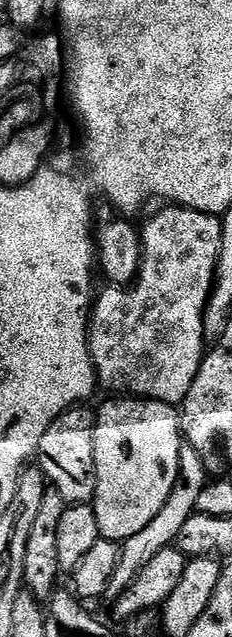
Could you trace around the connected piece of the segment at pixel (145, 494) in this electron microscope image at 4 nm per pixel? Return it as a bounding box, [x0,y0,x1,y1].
[92,398,181,542]

